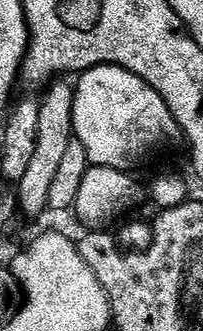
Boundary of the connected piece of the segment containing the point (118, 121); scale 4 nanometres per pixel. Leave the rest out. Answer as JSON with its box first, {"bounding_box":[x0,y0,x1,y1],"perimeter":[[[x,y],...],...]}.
{"bounding_box":[73,65,180,173],"perimeter":[[[104,65],[90,67],[78,76],[73,105],[75,139],[87,150],[92,167],[108,167],[128,173],[150,155],[163,151],[175,138],[180,138],[179,123],[169,105],[141,77],[123,67]]]}

